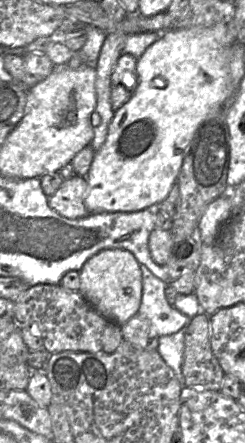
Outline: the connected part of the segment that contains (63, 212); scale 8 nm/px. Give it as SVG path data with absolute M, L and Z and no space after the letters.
M74 175L63 181L59 189L48 198L48 203L55 212L65 218L83 218L89 214L83 201L86 192L85 177Z

